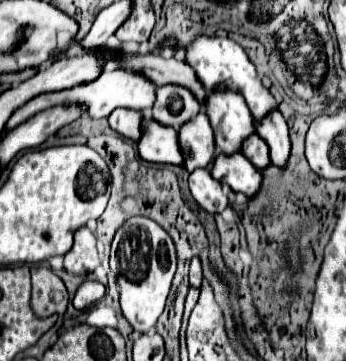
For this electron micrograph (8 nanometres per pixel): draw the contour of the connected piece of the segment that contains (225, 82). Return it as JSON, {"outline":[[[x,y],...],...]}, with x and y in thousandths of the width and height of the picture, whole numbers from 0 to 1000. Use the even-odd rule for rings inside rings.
{"outline":[[[569,102],[564,119],[540,136],[535,169],[564,191],[575,224],[598,252],[679,252],[697,258],[725,302],[725,319],[737,335],[754,335],[772,324],[772,313],[801,307],[801,280],[777,258],[777,247],[749,224],[737,202],[737,180],[720,169],[714,147],[697,125],[668,114],[662,102]]]}

